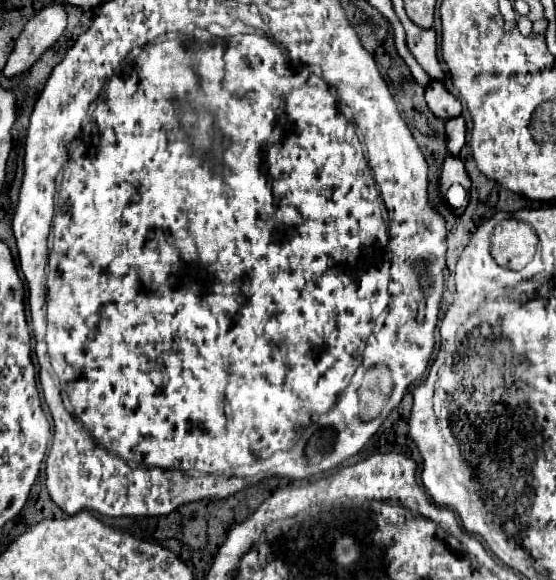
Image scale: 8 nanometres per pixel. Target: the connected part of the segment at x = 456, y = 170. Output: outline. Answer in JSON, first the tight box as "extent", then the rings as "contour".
{"extent":[440,155,470,191],"contour":[[[448,155],[444,159],[444,167],[442,167],[442,175],[440,175],[440,189],[448,191],[454,183],[460,183],[466,191],[470,191],[470,177],[468,177],[468,171],[466,171],[462,159]]]}

